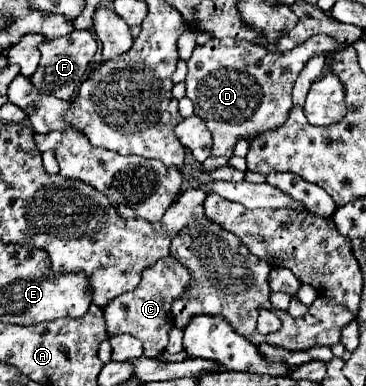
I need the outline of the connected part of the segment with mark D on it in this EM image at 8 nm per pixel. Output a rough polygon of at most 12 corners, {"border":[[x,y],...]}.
{"border":[[315,35],[283,53],[235,39],[197,45],[187,97],[229,159],[283,125]]}

